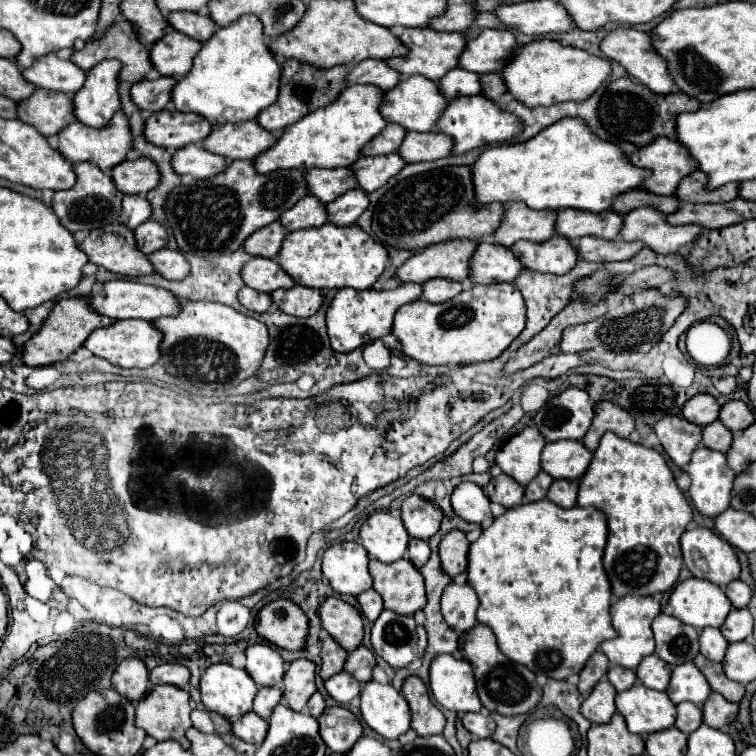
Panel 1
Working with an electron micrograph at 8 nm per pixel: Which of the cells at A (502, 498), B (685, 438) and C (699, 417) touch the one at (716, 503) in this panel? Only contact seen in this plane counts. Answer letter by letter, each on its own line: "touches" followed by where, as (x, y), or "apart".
A: apart
B: touches (691, 455)
C: apart

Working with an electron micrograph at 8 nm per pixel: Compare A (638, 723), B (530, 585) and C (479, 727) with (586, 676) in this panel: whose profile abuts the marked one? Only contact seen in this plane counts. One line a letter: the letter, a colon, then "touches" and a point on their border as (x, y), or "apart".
A: apart
B: touches (587, 661)
C: apart

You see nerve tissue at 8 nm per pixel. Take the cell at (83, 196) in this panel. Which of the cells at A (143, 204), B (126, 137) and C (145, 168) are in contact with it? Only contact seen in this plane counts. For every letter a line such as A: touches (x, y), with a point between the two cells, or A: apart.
A: touches (121, 207)
B: touches (93, 163)
C: touches (116, 185)

